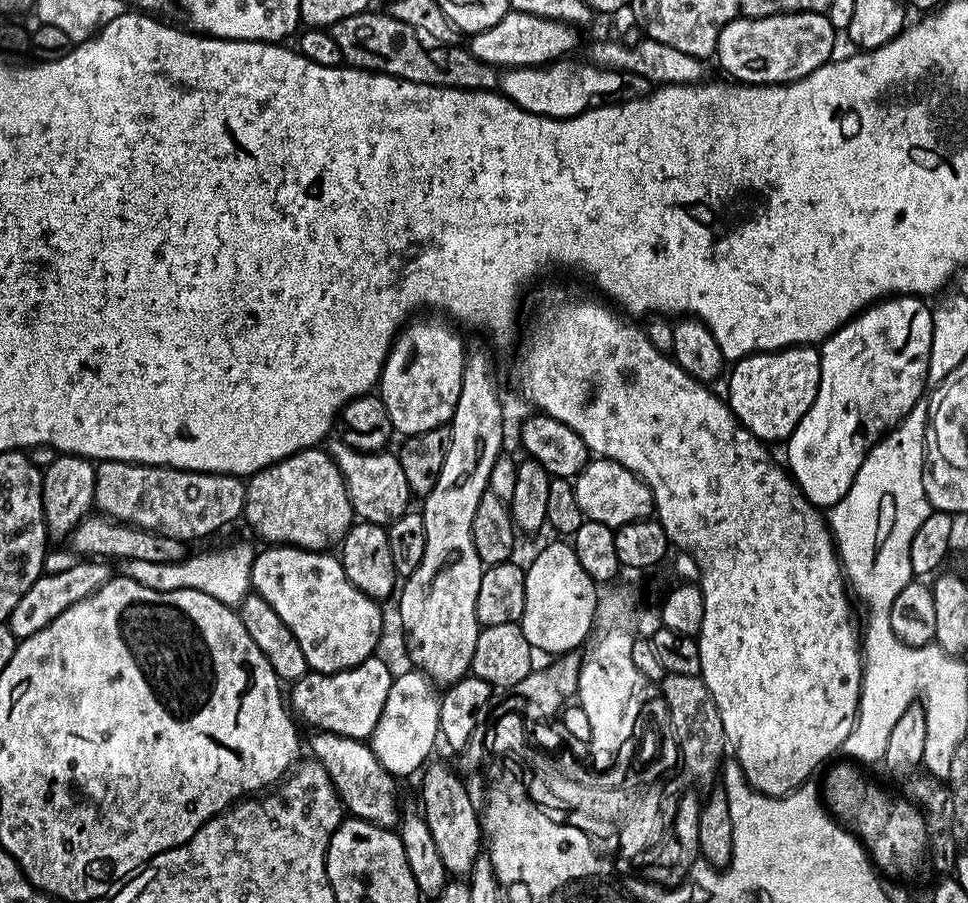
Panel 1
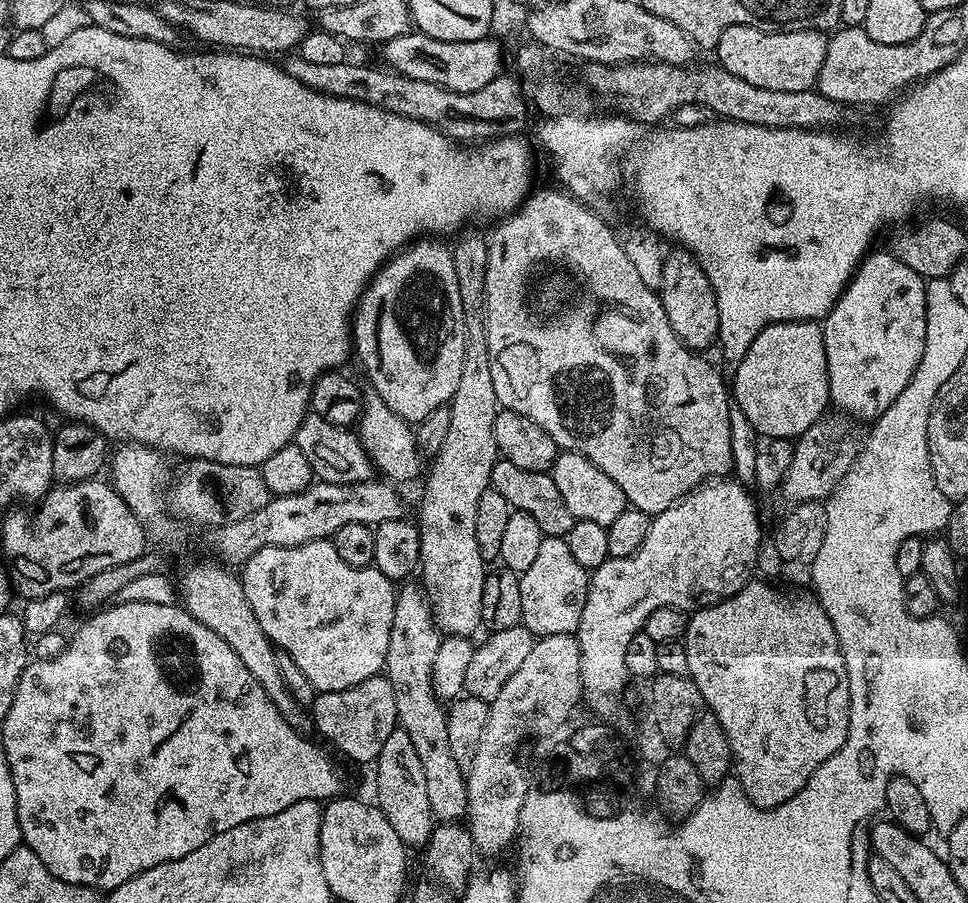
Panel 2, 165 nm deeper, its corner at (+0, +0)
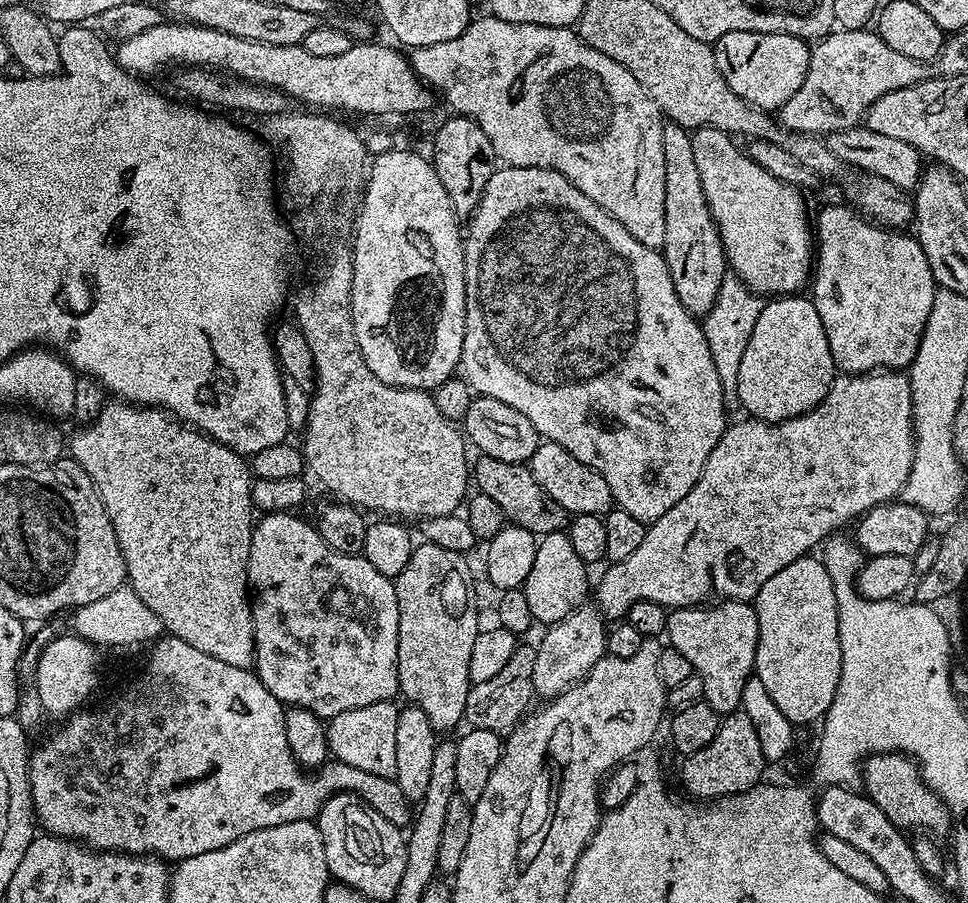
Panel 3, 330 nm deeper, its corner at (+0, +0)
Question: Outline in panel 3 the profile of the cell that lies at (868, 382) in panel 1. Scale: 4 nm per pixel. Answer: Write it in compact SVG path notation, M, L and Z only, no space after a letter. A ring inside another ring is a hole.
M847 203L828 204L820 213L814 216L814 275L810 280L810 299L818 310L818 318L822 318L822 330L826 330L826 342L830 342L830 354L834 358L837 369L844 374L863 374L877 370L904 370L911 365L913 358L918 354L920 339L924 333L926 322L930 318L930 306L934 306L934 294L938 285L934 274L930 270L930 262L926 262L926 254L922 250L915 235L904 230L882 228L871 220L864 219L855 207Z

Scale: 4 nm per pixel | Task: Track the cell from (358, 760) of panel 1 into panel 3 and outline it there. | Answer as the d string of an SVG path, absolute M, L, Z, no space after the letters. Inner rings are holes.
M127 402L105 403L95 418L83 425L81 432L70 436L70 456L90 474L98 494L102 498L102 506L106 506L106 514L110 514L110 522L116 531L118 546L122 550L122 558L128 571L127 583L136 591L138 598L162 618L165 633L182 638L182 642L190 642L194 650L202 650L202 654L210 654L218 658L218 662L227 662L229 666L251 669L256 663L256 639L254 638L254 622L252 621L252 601L248 587L248 559L250 558L250 538L254 527L254 505L252 503L252 481L254 479L250 464L239 452L228 448L225 444L198 431L192 425L183 423L175 416L159 409L146 408Z

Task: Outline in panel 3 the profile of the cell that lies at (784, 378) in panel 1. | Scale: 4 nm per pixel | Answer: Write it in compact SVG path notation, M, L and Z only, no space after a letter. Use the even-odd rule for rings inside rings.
M789 294L769 299L765 303L764 309L758 314L758 322L754 322L754 330L750 334L750 342L746 345L746 350L742 353L742 363L738 370L738 398L739 407L745 408L747 415L753 420L765 420L767 424L780 424L783 420L793 420L810 410L814 410L826 398L830 390L832 381L836 379L838 369L834 358L830 354L830 342L826 342L826 330L822 330L822 318L818 318L818 310L813 306L811 299L804 294Z

